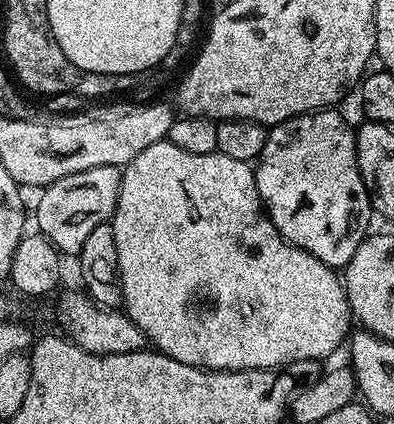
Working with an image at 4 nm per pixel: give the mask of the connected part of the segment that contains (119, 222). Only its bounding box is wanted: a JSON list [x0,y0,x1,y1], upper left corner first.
[110,141,353,371]

